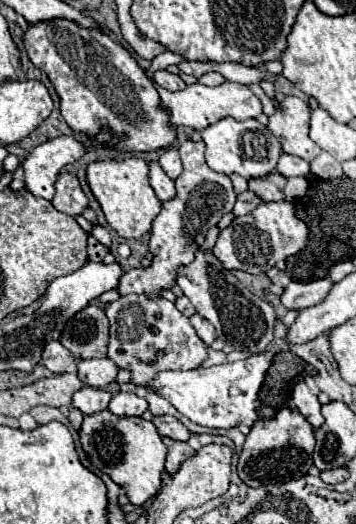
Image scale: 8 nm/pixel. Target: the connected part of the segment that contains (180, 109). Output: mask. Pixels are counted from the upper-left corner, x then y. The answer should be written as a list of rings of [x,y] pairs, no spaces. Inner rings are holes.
[[[223,82],[221,86],[213,86],[213,88],[203,86],[203,84],[193,84],[179,92],[169,92],[161,86],[157,86],[157,90],[161,96],[161,106],[169,108],[169,112],[171,112],[173,126],[191,126],[195,130],[203,130],[227,116],[241,122],[241,120],[257,118],[263,112],[261,100],[249,90],[249,86],[237,84],[237,82]]]

